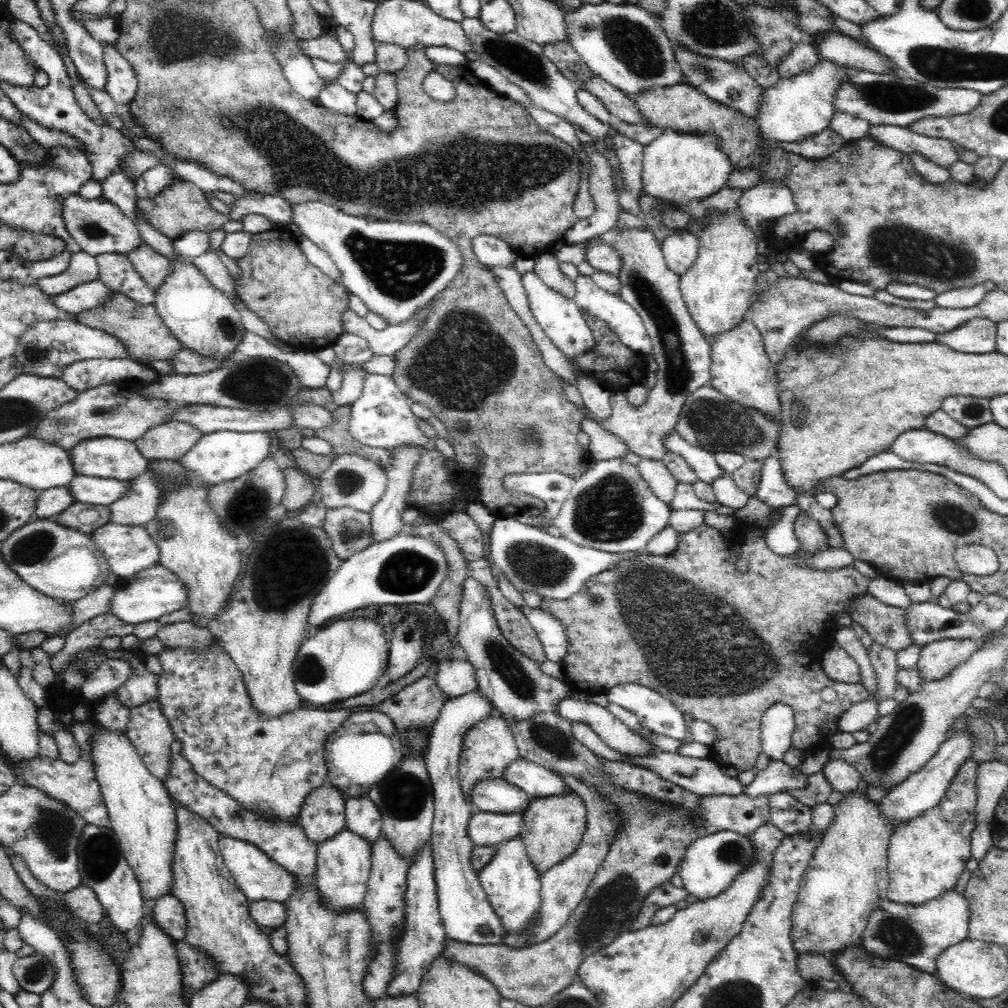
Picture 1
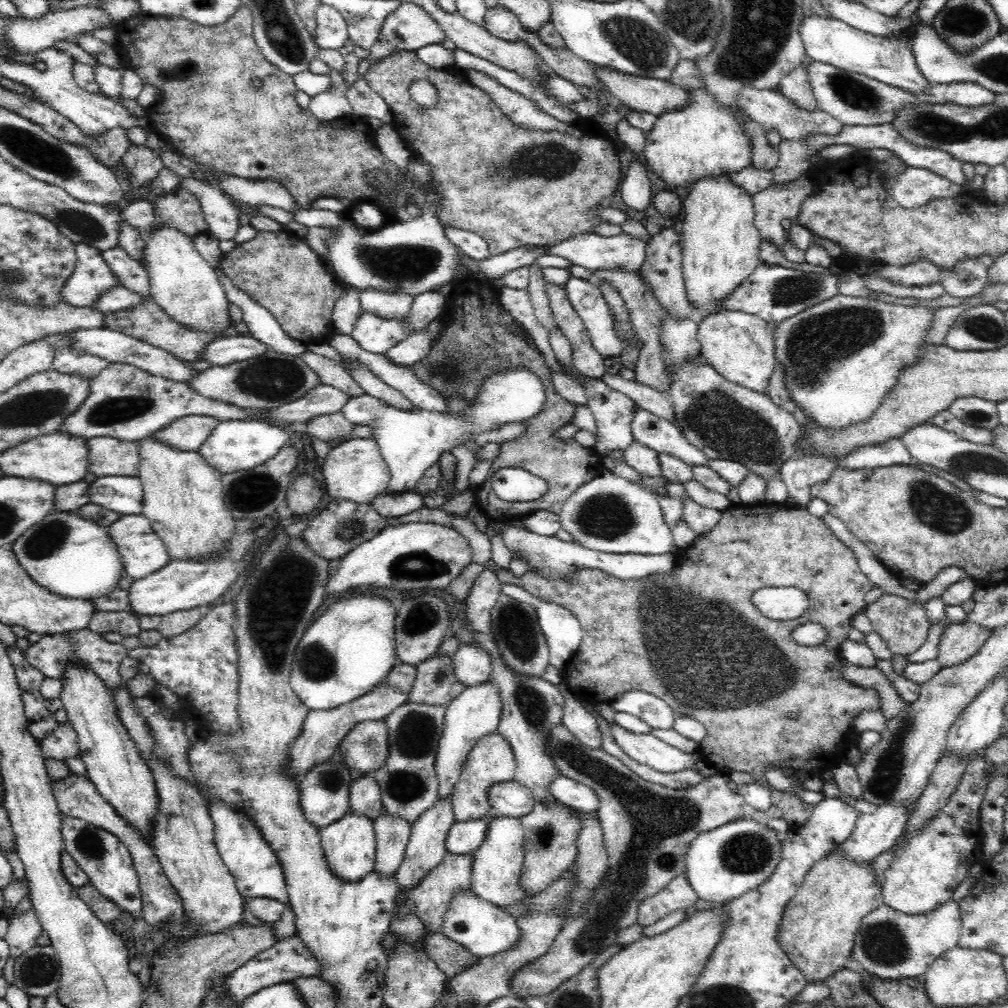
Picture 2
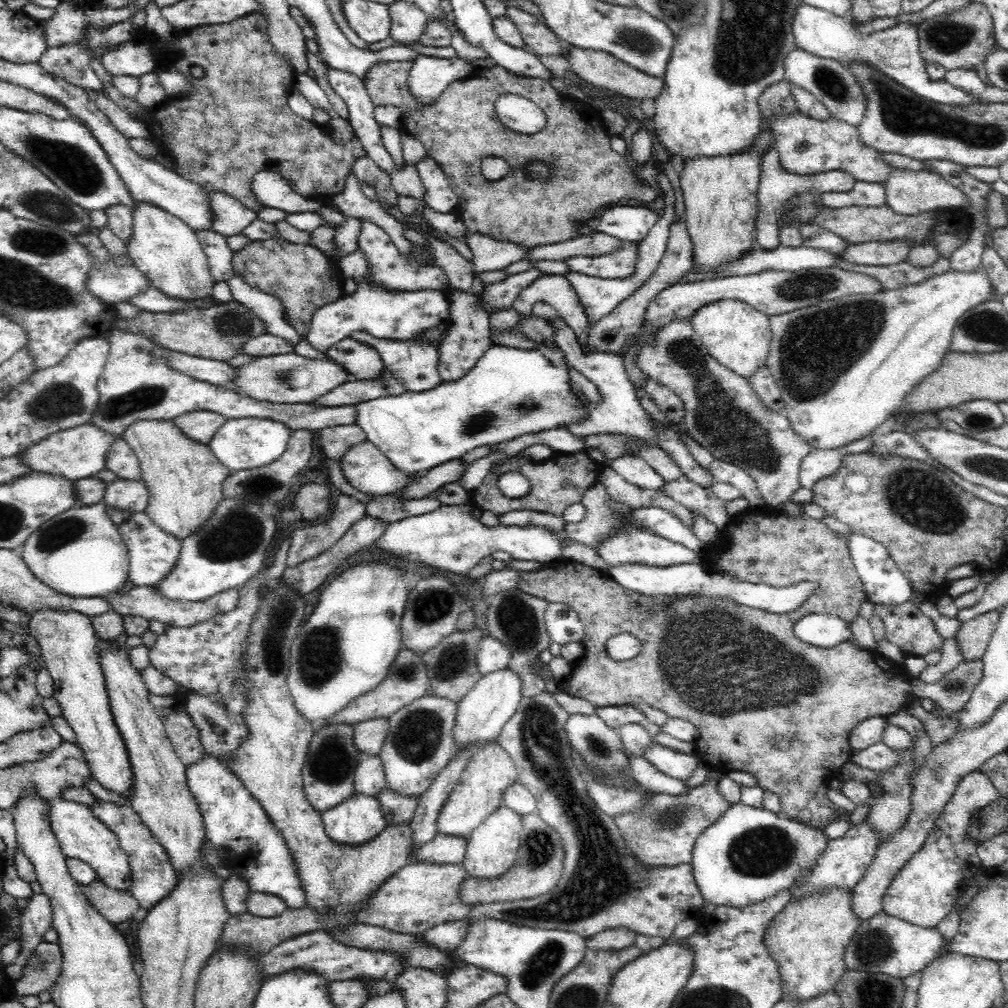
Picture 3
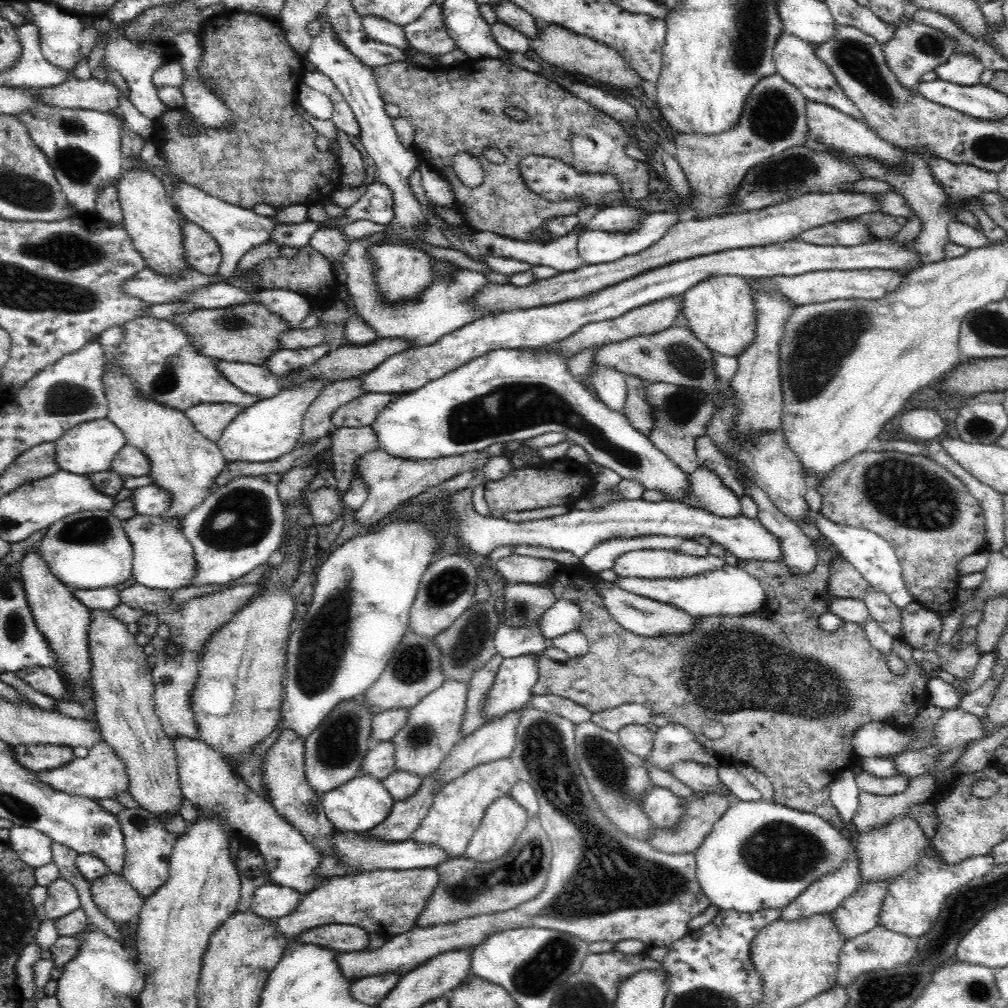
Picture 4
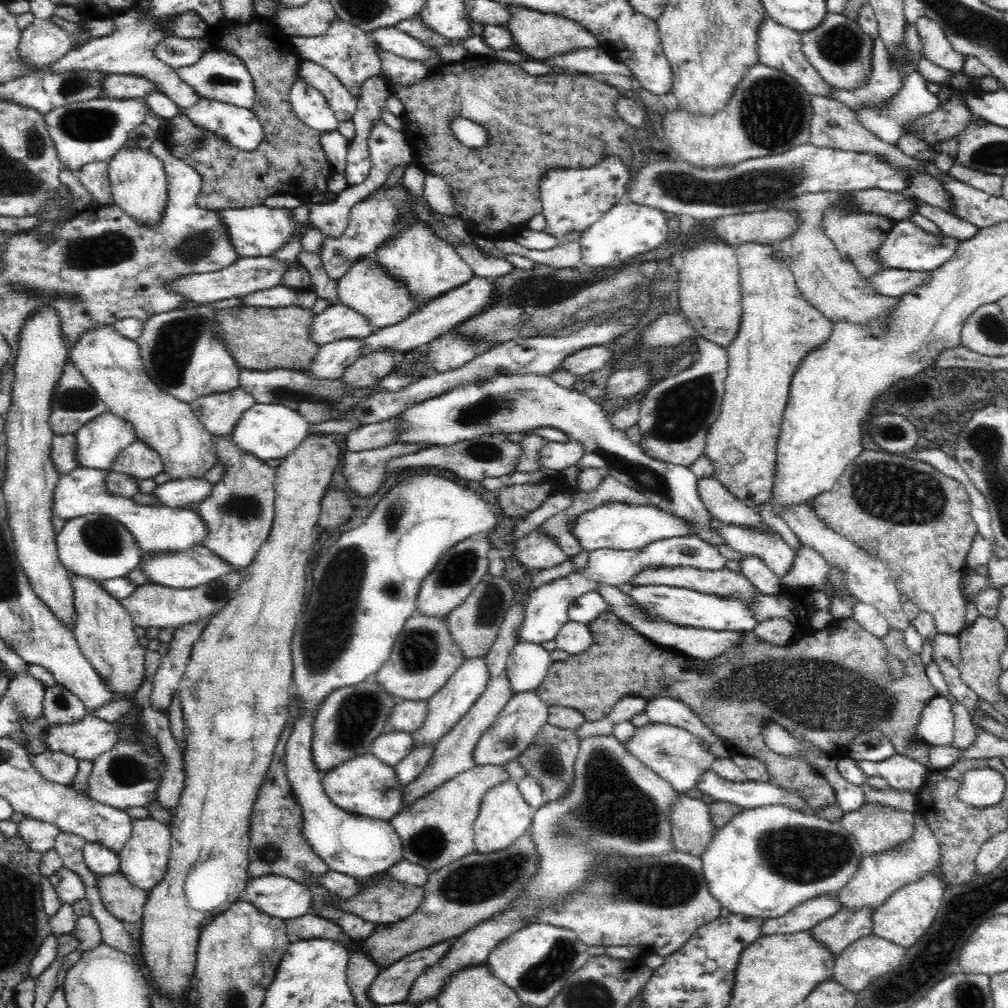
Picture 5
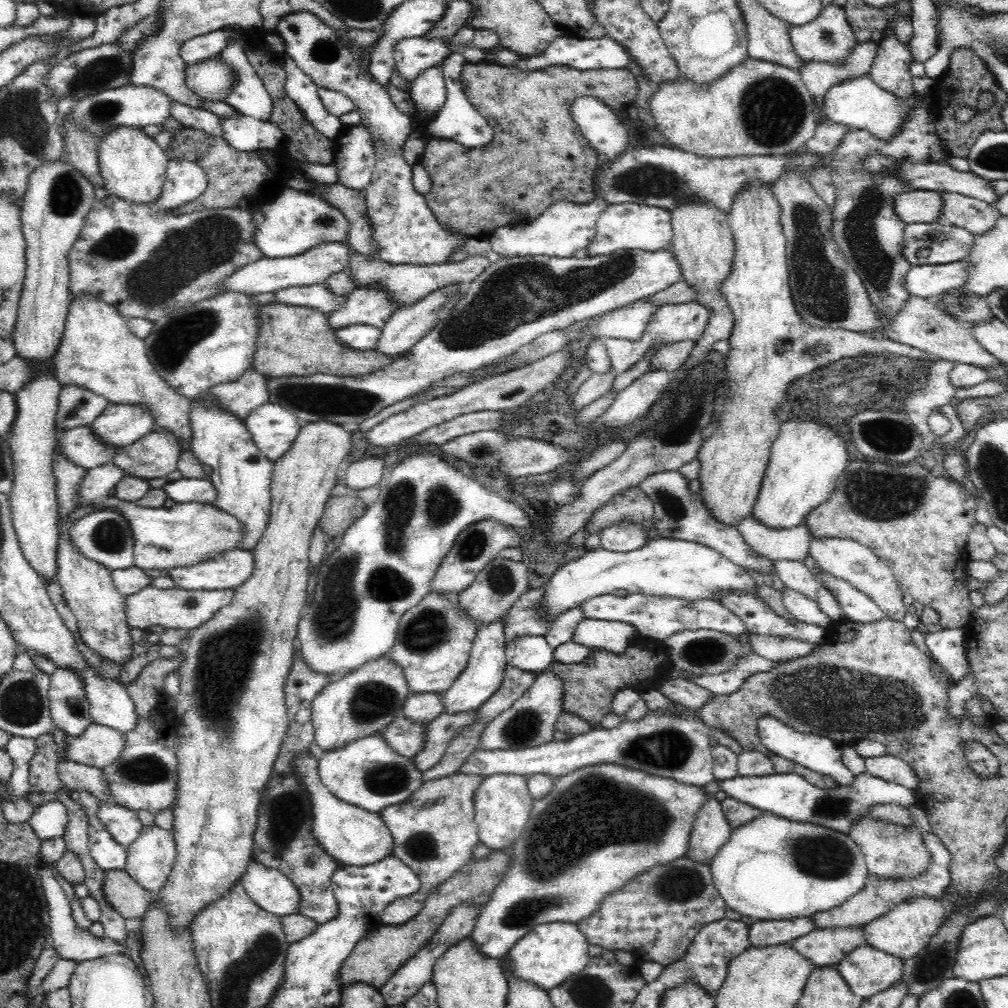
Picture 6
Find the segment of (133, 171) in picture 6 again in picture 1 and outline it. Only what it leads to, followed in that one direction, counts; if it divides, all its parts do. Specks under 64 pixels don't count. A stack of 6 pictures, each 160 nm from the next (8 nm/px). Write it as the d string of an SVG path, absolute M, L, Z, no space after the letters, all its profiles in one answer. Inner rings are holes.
M176 254L170 272L155 290L154 306L164 324L176 335L184 349L212 358L228 358L246 331L238 309L195 265L193 259Z

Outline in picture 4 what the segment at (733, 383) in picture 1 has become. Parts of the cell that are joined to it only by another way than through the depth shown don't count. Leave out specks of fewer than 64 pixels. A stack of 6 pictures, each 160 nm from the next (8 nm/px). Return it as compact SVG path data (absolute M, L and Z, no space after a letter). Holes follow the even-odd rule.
M712 274L682 295L681 313L684 314L690 330L710 350L738 356L748 342L752 342L754 334L753 297L747 279L735 274Z

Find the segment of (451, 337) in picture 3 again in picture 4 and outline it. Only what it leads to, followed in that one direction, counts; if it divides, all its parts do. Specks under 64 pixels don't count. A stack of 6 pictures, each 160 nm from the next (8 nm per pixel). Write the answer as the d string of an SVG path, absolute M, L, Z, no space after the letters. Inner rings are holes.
M339 130L339 164L341 167L341 184L346 187L359 188L364 184L367 168L363 155L349 141L348 135Z

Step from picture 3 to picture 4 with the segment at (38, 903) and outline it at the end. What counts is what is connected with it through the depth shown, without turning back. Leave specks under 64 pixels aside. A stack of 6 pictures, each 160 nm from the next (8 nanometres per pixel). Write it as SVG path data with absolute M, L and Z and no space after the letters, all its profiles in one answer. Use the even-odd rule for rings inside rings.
M60 876L47 886L46 912L41 918L58 920L80 907L80 895L76 887Z

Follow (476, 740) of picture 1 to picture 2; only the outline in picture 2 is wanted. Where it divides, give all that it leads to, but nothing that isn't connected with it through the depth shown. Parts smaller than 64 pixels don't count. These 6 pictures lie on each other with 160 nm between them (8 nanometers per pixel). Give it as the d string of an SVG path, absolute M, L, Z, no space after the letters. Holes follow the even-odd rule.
M497 732L482 737L470 751L459 782L450 792L454 822L475 821L493 815L488 791L496 784L514 780L515 760L508 741Z

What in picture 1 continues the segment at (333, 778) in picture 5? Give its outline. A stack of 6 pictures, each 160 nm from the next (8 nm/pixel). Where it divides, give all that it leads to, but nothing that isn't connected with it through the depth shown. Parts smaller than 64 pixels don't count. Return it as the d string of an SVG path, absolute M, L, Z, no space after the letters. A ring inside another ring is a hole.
M345 826L332 838L326 838L317 844L315 886L329 908L334 911L350 911L353 910L352 906L363 904L371 871L371 848L372 842Z

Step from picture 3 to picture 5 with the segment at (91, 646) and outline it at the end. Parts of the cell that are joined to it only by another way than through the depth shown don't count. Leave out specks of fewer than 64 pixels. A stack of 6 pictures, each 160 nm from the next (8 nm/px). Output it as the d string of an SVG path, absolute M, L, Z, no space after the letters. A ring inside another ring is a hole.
M38 306L24 318L24 324L20 326L20 334L16 336L16 360L14 378L12 380L12 394L10 406L3 416L4 431L7 444L6 478L2 482L1 489L6 499L9 527L13 536L17 561L29 578L32 590L50 607L50 610L66 626L74 626L74 610L72 610L72 585L70 585L69 571L60 562L56 544L56 532L52 520L54 506L54 491L61 475L53 463L52 426L49 423L51 417L51 402L53 392L60 380L64 365L68 361L68 342L63 336L59 314L51 306Z

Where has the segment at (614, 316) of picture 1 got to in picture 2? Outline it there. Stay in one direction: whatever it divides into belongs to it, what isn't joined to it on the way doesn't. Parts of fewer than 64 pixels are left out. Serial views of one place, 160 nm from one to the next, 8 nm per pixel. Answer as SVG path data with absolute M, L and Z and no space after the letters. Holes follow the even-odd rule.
M570 277L562 284L567 300L583 320L592 347L603 358L616 356L622 350L622 342L614 331L614 319L603 293L590 280Z

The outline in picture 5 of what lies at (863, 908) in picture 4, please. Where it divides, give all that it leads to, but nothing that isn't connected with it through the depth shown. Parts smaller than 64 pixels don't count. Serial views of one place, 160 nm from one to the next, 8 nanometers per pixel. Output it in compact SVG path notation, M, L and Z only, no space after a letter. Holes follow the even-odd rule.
M871 908L864 910L838 910L838 913L811 928L812 939L837 957L853 942L872 933Z

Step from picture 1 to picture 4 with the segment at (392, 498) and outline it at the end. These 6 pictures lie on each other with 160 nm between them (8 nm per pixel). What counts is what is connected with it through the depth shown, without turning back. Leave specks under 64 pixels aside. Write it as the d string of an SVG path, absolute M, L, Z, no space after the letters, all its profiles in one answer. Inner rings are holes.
M520 349L487 352L442 378L388 403L371 427L376 431L378 444L384 452L414 460L446 458L452 454L482 450L494 443L520 442L544 432L560 432L566 441L578 444L588 452L589 462L616 472L621 479L640 482L644 490L657 490L668 501L685 504L692 491L689 474L656 449L648 437L635 430L622 412L612 410L600 399L592 397L588 389L568 373L566 357L560 353L536 355Z

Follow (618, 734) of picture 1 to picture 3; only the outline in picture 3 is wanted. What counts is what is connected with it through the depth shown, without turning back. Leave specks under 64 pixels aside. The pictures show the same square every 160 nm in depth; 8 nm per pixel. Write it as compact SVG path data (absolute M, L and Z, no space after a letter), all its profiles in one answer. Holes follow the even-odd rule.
M655 742L645 750L643 756L656 769L684 782L690 780L692 774L696 774L700 763L700 758L696 754L680 753Z

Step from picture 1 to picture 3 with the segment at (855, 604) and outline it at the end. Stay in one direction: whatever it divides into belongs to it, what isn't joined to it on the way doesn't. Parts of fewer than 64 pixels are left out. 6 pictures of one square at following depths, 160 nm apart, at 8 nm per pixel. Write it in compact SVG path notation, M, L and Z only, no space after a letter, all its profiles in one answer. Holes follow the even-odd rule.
M914 601L898 606L875 605L875 612L884 621L885 638L898 646L906 656L924 657L930 652L942 654L950 645L938 634L935 620L920 611Z

